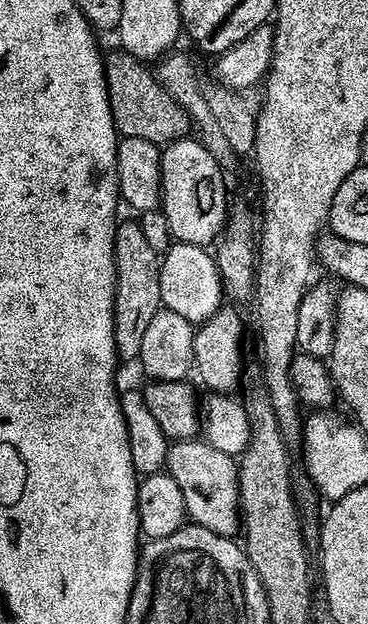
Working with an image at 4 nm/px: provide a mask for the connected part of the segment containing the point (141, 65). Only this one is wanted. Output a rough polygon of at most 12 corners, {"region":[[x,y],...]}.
{"region":[[105,56],[119,136],[169,145],[191,114],[143,60]]}

